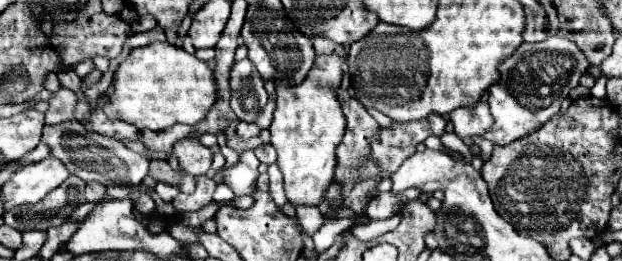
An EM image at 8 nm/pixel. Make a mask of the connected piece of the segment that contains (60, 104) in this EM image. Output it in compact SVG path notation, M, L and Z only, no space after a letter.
M61 87L49 99L45 123L47 125L59 125L59 123L65 123L65 121L73 121L75 119L75 107L77 107L77 95L73 91Z

